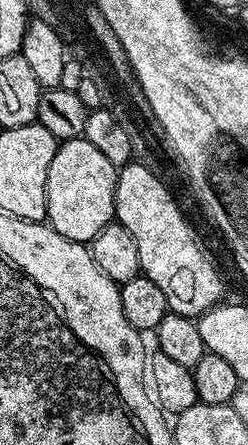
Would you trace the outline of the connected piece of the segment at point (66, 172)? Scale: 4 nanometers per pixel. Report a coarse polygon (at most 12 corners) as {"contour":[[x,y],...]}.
{"contour":[[82,136],[47,172],[47,222],[86,244],[115,218],[118,167]]}

